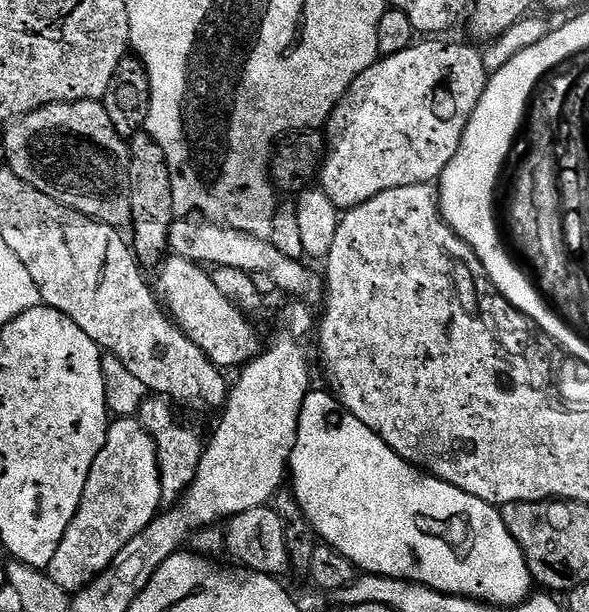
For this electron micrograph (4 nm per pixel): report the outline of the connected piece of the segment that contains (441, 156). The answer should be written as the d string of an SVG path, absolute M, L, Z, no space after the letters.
M420 40L409 50L389 58L381 57L356 77L329 116L318 189L330 196L337 210L352 210L382 192L390 192L390 188L435 183L450 160L454 160L490 73L479 49L476 51L460 42L440 41L444 40Z

